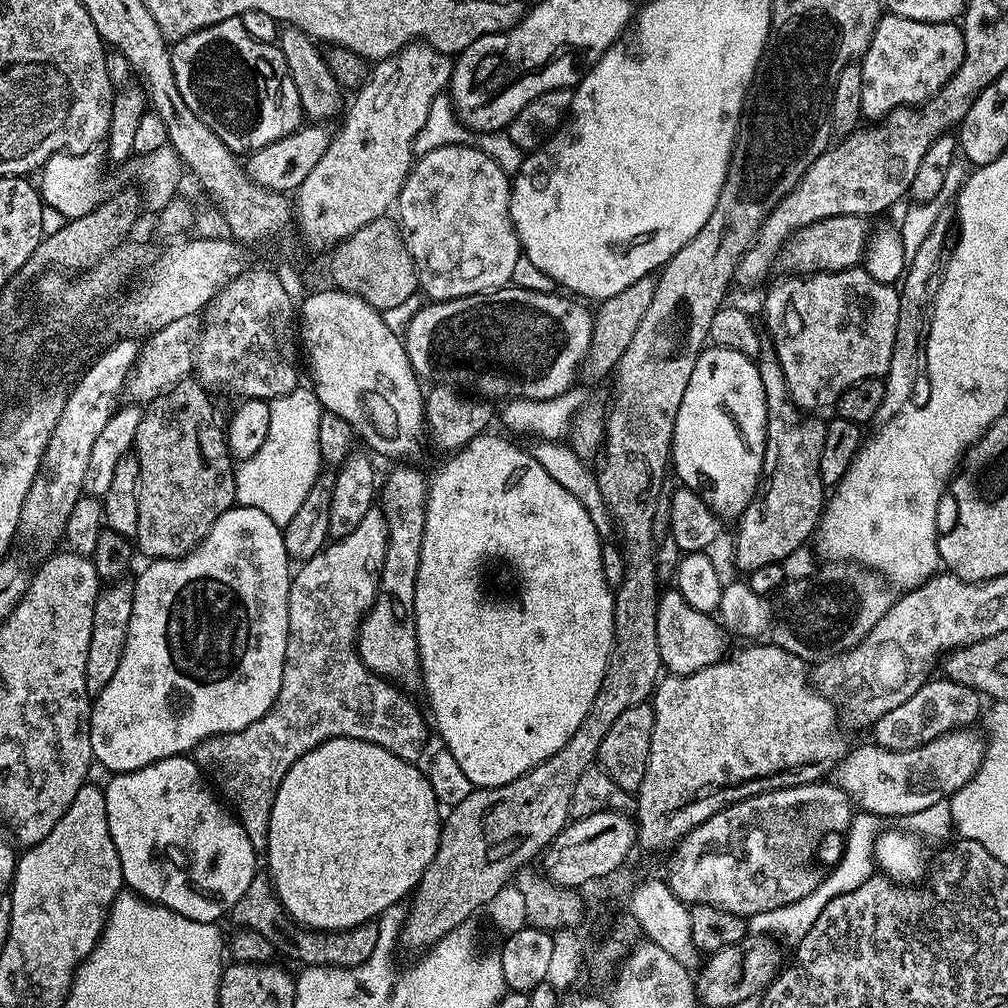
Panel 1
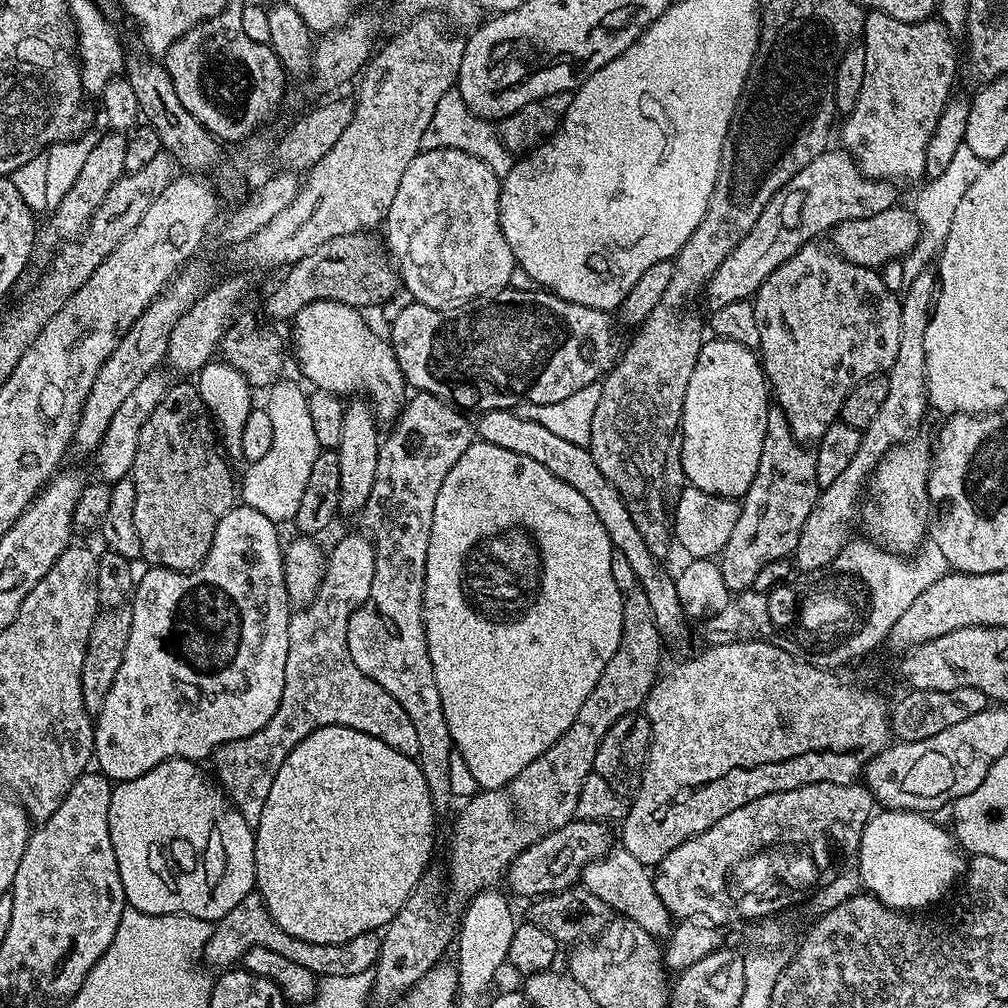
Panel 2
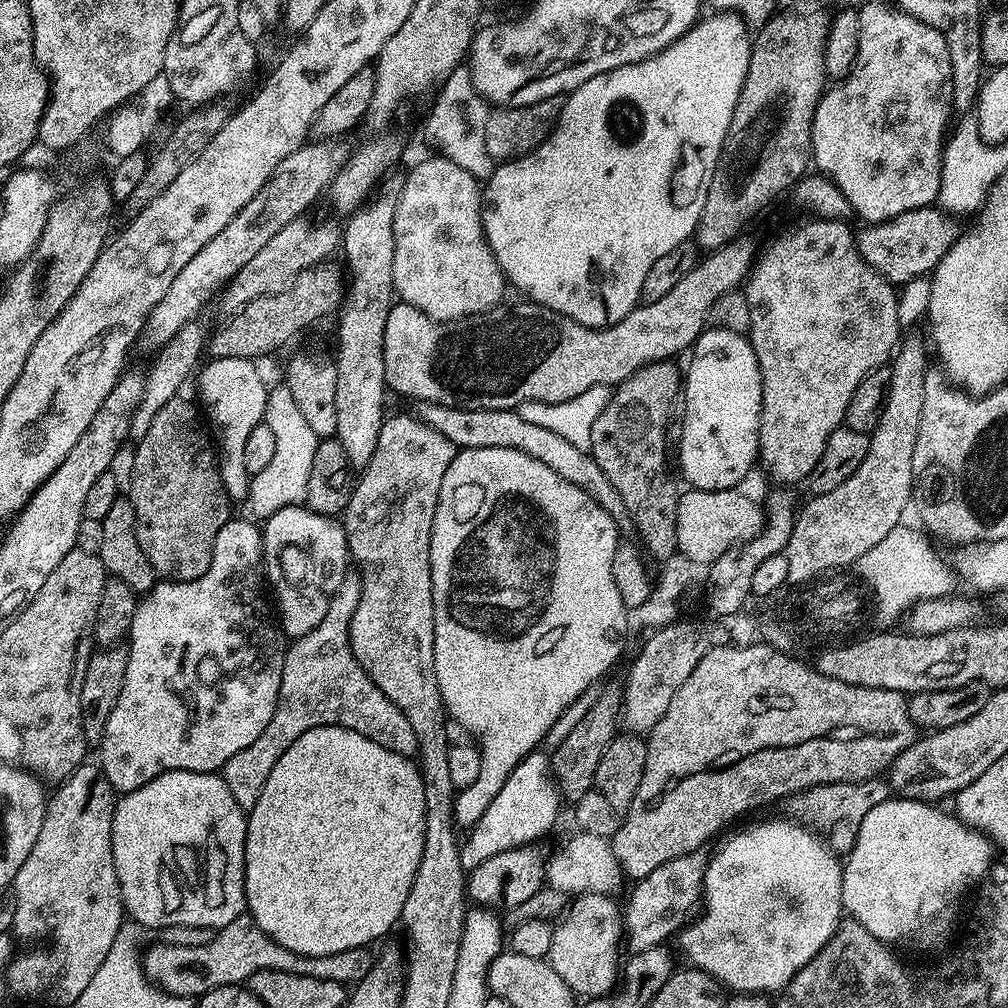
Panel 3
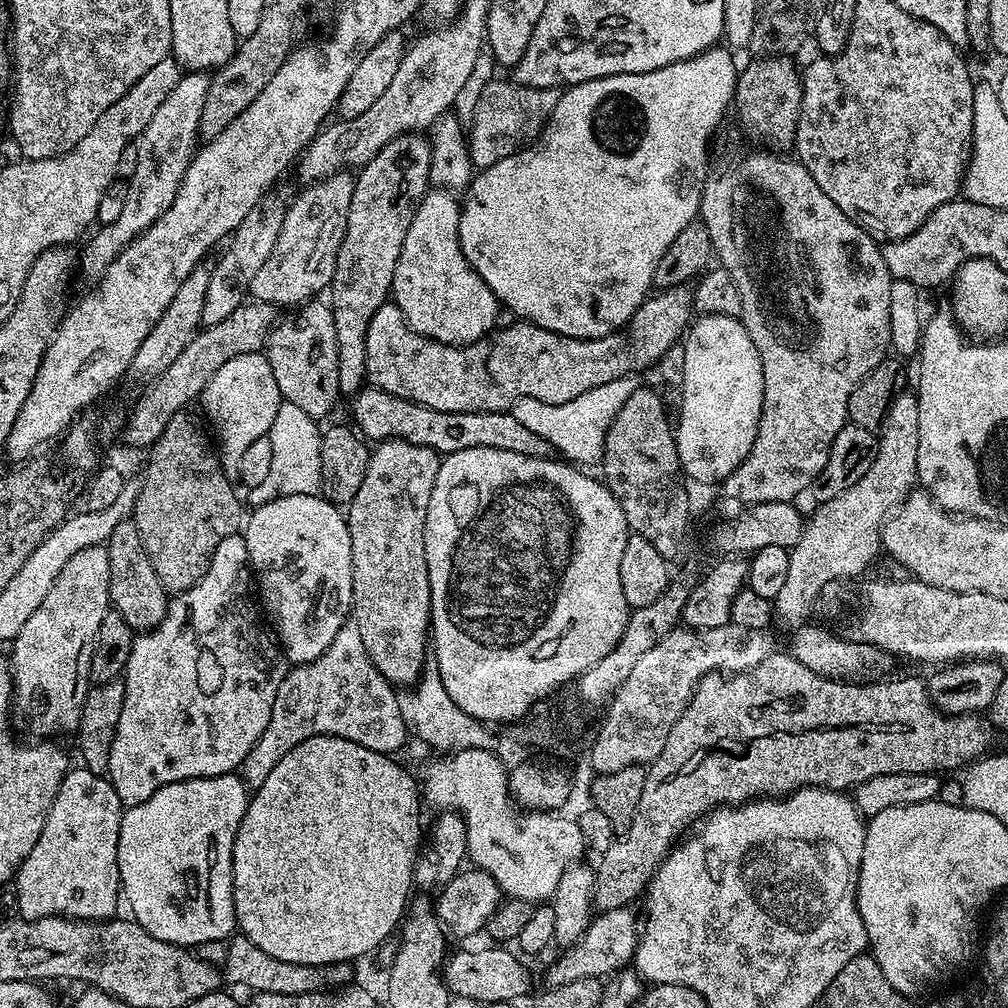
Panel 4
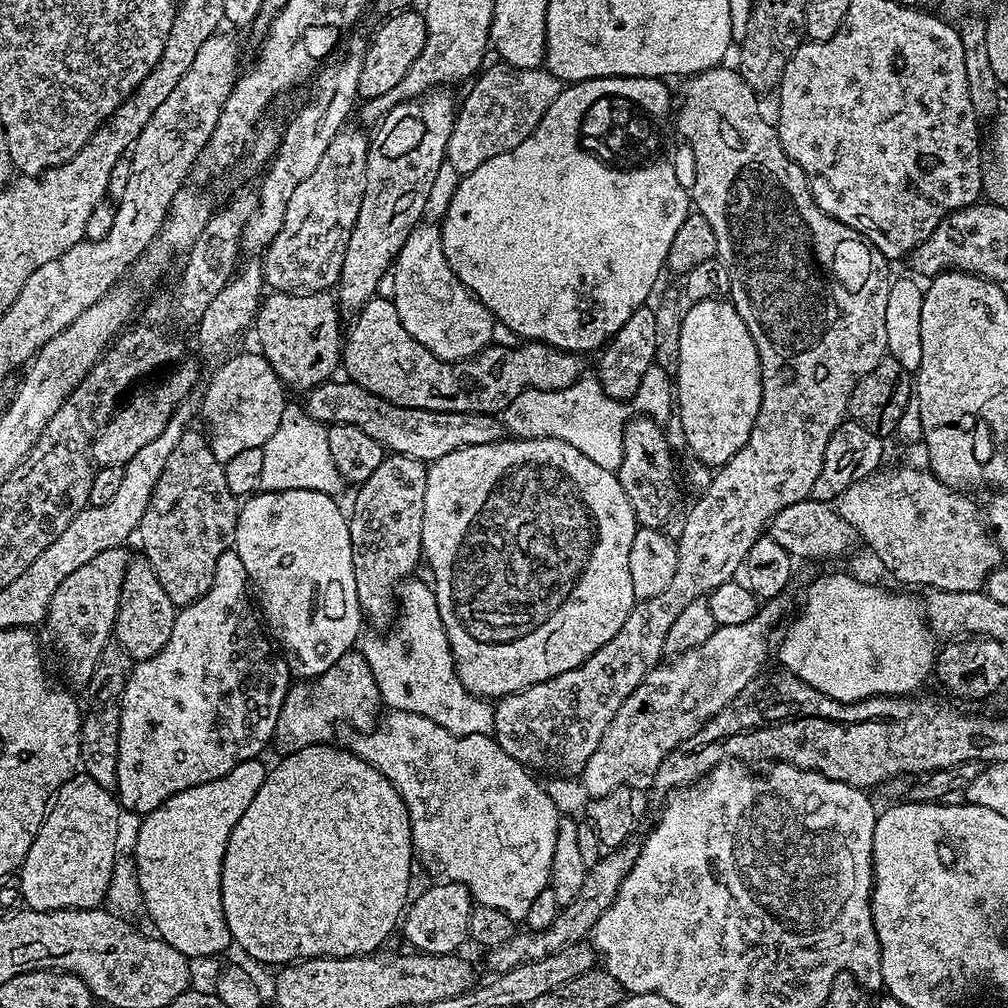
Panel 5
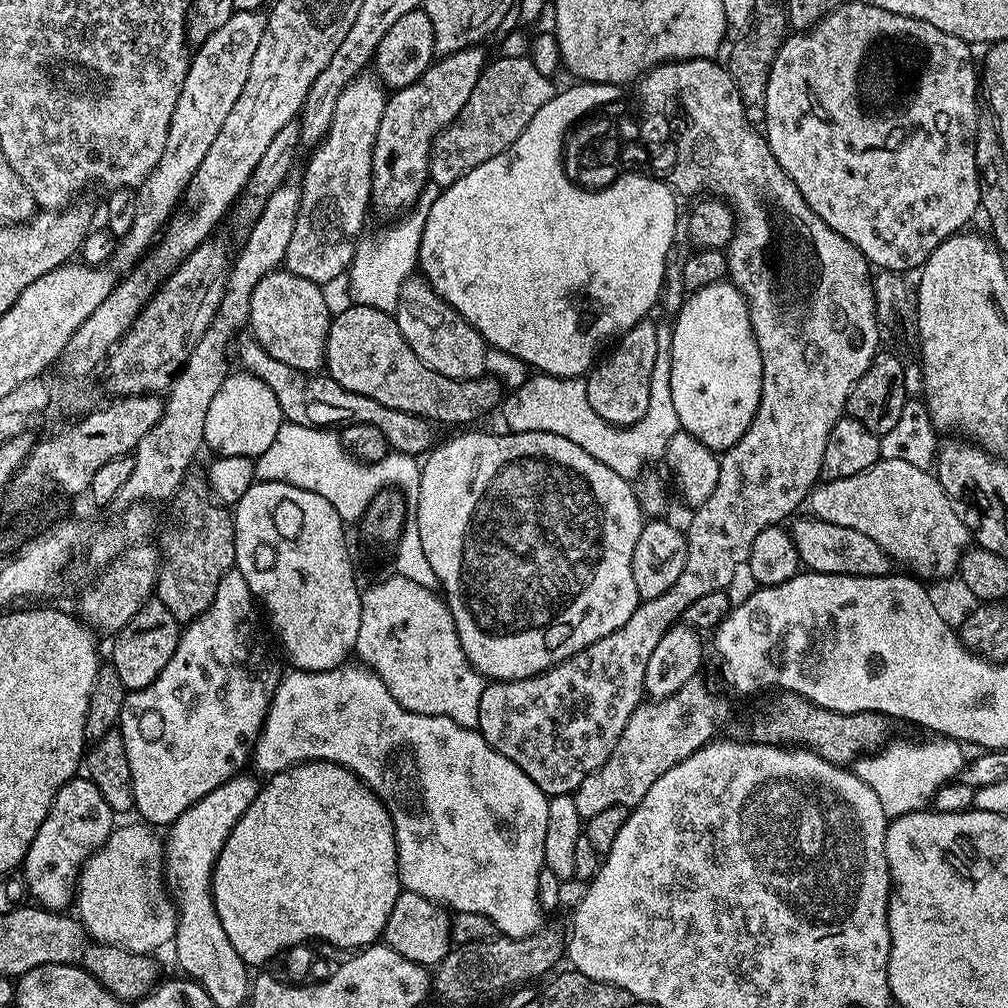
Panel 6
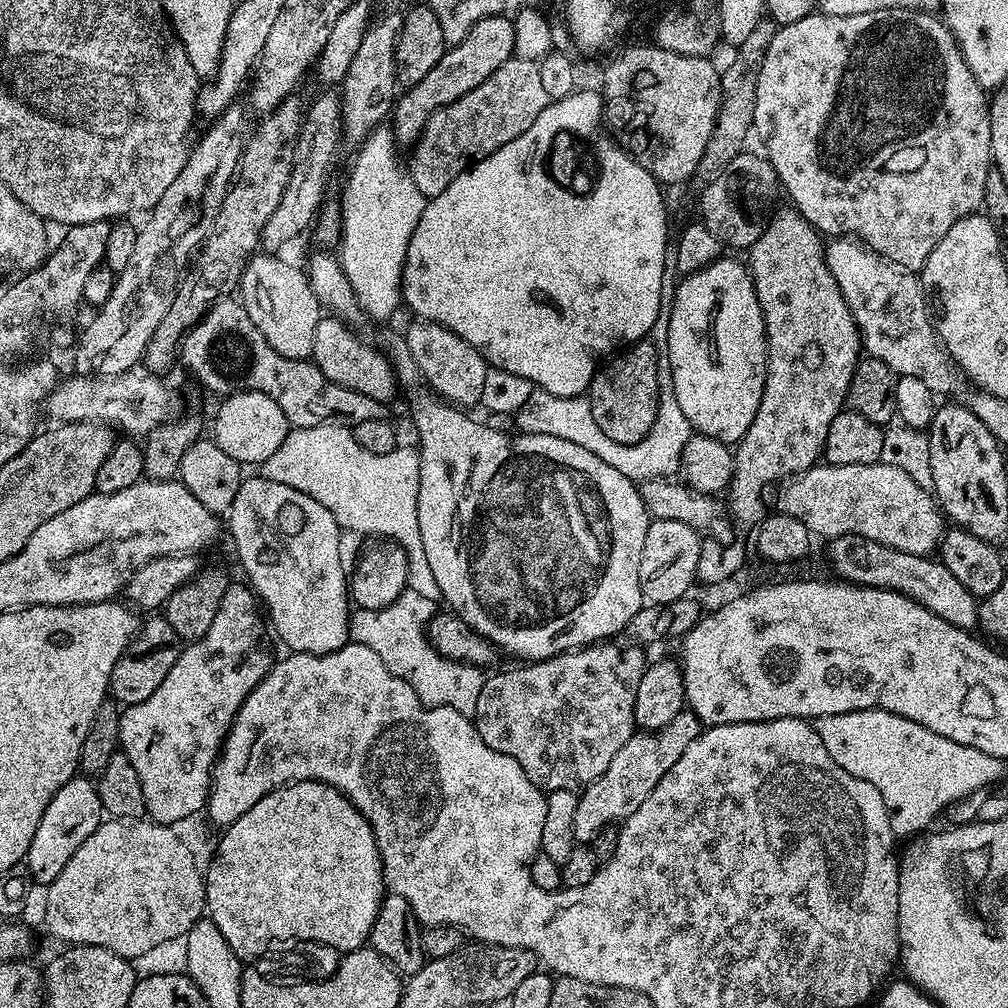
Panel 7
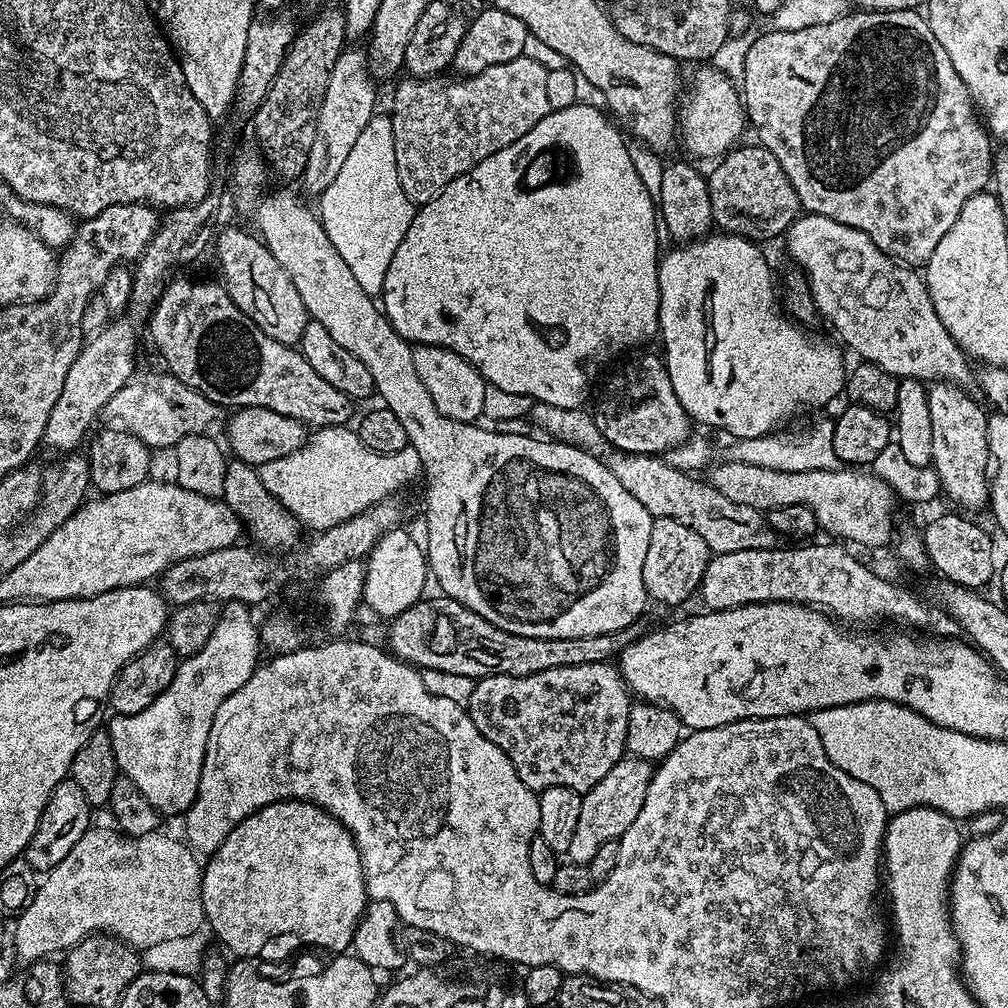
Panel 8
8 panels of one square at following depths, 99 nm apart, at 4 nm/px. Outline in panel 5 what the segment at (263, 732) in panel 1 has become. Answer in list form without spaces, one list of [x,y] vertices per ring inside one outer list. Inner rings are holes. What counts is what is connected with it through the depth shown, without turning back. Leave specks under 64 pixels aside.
[[[348,651],[342,654],[342,658],[338,658],[338,662],[334,662],[334,666],[330,666],[330,670],[326,670],[326,674],[301,679],[289,687],[278,714],[274,748],[280,754],[287,754],[311,744],[331,741],[332,731],[339,724],[349,724],[356,728],[352,730],[371,730],[377,727],[380,708],[382,701],[378,682],[374,682],[374,674],[363,651]]]

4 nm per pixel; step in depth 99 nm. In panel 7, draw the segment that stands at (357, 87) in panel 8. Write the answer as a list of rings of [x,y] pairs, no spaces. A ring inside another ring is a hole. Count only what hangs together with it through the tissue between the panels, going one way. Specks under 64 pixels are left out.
[[[321,91],[321,96],[307,107],[304,125],[296,141],[296,163],[292,165],[290,182],[286,182],[286,194],[278,202],[278,210],[270,214],[262,233],[262,244],[269,253],[276,254],[287,240],[300,236],[313,227],[314,221],[325,203],[324,191],[336,164],[344,135],[344,119],[340,116],[340,97],[335,91]],[[268,247],[268,248],[267,248]]]

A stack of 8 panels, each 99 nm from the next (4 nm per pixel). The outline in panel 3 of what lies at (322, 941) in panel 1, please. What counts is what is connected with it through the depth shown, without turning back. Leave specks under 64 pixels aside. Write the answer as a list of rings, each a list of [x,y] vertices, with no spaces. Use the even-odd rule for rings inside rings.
[[[245,914],[234,918],[226,927],[219,929],[205,944],[174,944],[165,942],[160,944],[152,953],[143,957],[142,963],[146,969],[146,975],[155,987],[162,992],[169,992],[171,996],[186,996],[199,998],[205,996],[210,990],[230,986],[231,984],[243,985],[252,974],[258,974],[258,970],[280,970],[286,974],[300,974],[306,978],[318,978],[338,982],[345,986],[355,986],[359,980],[370,974],[374,963],[374,956],[367,947],[354,950],[341,950],[338,954],[326,954],[325,956],[303,956],[286,950],[286,946],[278,946],[264,933],[253,921],[251,916]]]

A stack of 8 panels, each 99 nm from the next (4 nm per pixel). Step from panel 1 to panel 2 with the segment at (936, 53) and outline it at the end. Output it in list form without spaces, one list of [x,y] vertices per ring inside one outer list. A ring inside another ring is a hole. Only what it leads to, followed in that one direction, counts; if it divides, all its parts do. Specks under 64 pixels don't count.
[[[869,11],[865,15],[862,47],[866,54],[866,74],[862,78],[862,94],[858,94],[854,110],[843,117],[843,147],[865,176],[872,180],[887,180],[897,186],[925,179],[926,146],[954,92],[956,44],[952,40],[955,40],[953,33],[936,18],[907,24],[890,18],[885,12]]]

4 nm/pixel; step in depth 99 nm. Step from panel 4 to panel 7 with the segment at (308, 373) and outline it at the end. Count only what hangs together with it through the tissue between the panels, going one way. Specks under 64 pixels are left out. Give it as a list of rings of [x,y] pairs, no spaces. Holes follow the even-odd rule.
[[[256,254],[244,268],[242,303],[250,314],[250,322],[262,330],[262,338],[282,358],[307,360],[314,350],[314,330],[322,318],[322,309],[303,267],[295,268],[288,260],[279,260],[276,254]]]

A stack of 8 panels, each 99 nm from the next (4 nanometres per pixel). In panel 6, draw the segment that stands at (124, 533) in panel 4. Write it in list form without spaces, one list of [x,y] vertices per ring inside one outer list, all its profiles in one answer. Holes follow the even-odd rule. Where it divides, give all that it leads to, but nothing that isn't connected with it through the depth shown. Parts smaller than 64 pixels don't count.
[[[147,600],[140,607],[138,614],[134,614],[134,618],[130,618],[130,622],[115,633],[113,640],[116,641],[112,644],[110,666],[118,670],[124,689],[128,692],[142,690],[150,686],[162,670],[166,670],[166,662],[170,662],[170,658],[174,658],[174,650],[178,650],[181,631],[182,625],[176,621],[174,614],[170,614],[170,610],[166,610],[166,606],[162,606],[160,600]]]

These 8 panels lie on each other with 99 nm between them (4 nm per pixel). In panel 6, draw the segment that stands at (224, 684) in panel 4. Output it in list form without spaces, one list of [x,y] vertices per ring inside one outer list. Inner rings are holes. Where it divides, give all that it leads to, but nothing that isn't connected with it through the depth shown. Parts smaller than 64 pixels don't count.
[[[235,570],[228,572],[218,582],[218,594],[214,598],[214,602],[198,619],[189,622],[181,631],[178,650],[174,650],[174,658],[170,658],[170,662],[166,662],[166,670],[162,670],[162,674],[158,674],[158,678],[154,678],[154,682],[150,682],[150,686],[137,692],[128,692],[125,695],[118,730],[122,734],[126,746],[126,762],[130,762],[134,808],[137,813],[140,811],[139,819],[143,823],[149,826],[157,826],[156,824],[171,826],[186,809],[194,806],[194,802],[198,802],[198,798],[206,798],[206,794],[210,794],[210,790],[218,790],[218,786],[222,786],[222,782],[237,775],[243,769],[240,767],[249,763],[252,745],[256,743],[256,735],[260,732],[260,727],[264,725],[264,718],[268,713],[272,695],[280,685],[282,675],[282,669],[276,665],[275,658],[268,653],[268,648],[264,645],[263,638],[260,637],[260,624],[256,621],[256,612],[258,616],[258,604],[252,595],[250,586],[246,586],[246,578],[242,578],[242,574]]]

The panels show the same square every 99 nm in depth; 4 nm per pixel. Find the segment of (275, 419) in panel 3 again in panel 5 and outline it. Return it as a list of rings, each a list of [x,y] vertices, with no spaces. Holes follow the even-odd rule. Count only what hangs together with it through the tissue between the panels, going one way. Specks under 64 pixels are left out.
[[[285,403],[282,422],[278,430],[270,434],[263,449],[260,488],[265,492],[318,490],[327,496],[339,497],[340,491],[346,488],[346,481],[340,477],[338,466],[334,466],[334,458],[330,454],[327,427],[308,415],[299,403]]]

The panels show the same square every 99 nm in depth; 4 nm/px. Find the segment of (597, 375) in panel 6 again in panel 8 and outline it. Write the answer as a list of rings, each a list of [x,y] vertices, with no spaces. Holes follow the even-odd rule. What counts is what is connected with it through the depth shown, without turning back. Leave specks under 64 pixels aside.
[[[659,355],[625,359],[620,369],[604,384],[596,396],[592,421],[604,436],[605,445],[613,444],[617,453],[633,452],[639,456],[664,454],[689,439],[690,418],[670,386],[668,368]]]

